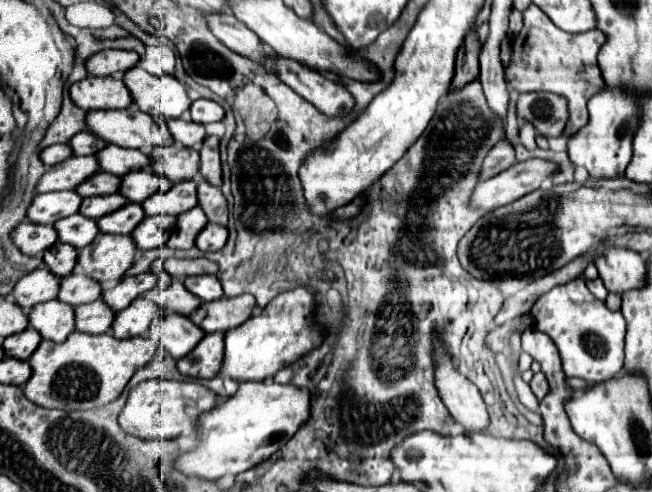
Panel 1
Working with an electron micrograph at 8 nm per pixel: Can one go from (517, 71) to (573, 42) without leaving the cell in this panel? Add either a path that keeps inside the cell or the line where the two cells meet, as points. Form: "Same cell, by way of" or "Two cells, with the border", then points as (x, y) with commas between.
Same cell, by way of (531, 75), (568, 73)

